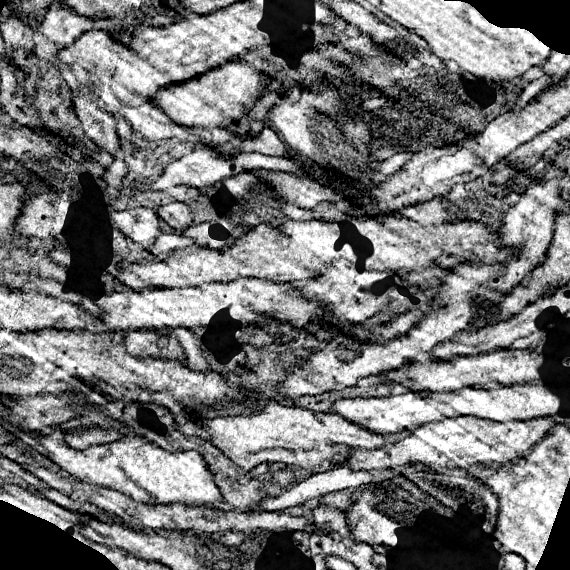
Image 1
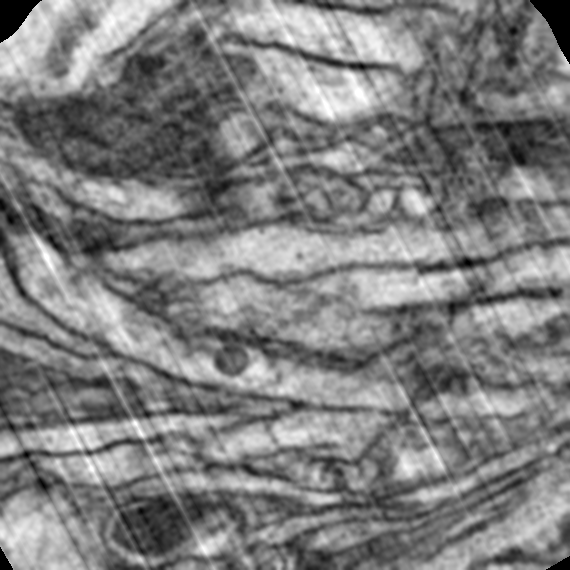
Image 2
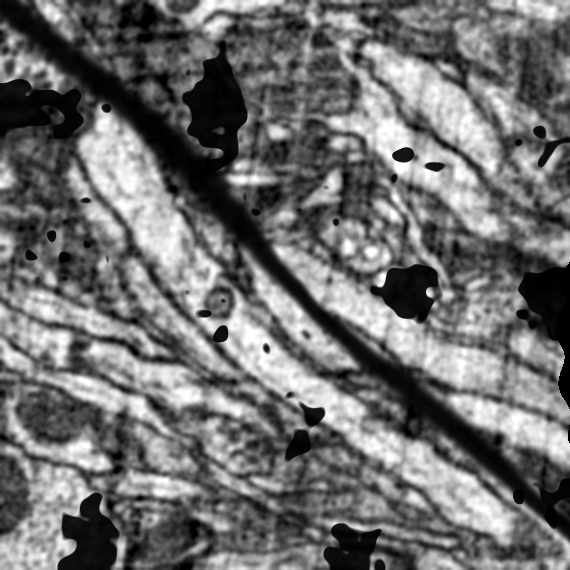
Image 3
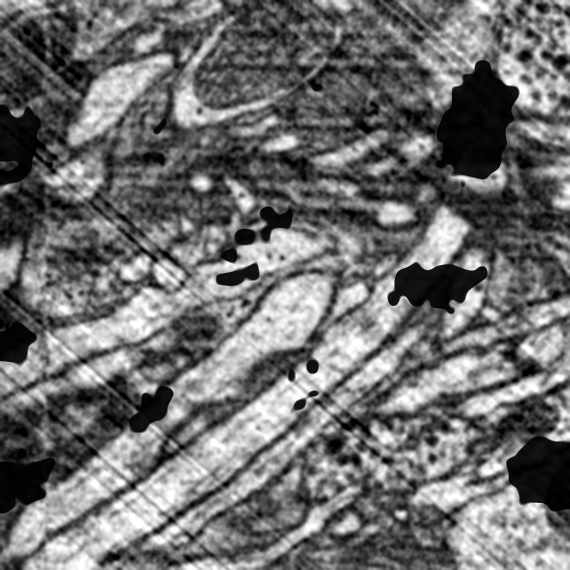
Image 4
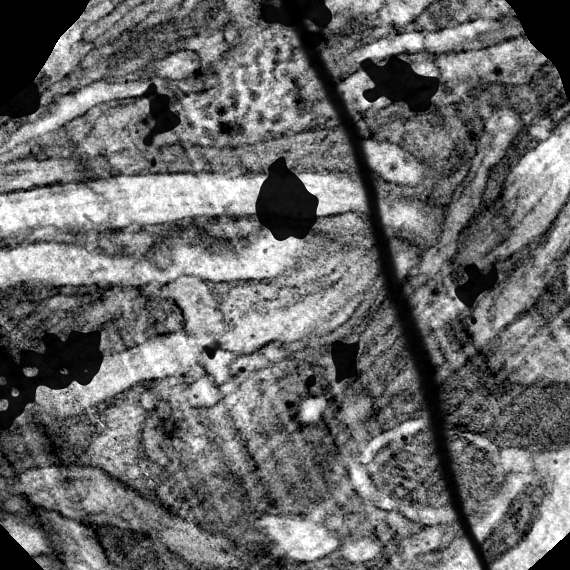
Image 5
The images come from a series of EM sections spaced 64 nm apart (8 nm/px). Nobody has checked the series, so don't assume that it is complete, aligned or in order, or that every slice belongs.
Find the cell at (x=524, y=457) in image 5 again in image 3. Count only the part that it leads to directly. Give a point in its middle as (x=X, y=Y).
(x=217, y=28)

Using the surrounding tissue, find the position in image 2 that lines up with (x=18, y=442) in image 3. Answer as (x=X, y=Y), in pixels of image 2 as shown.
(x=132, y=564)

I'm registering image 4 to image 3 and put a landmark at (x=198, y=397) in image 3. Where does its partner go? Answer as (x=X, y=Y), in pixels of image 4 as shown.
(x=382, y=410)

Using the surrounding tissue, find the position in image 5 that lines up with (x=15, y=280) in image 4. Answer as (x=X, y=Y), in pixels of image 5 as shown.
(x=99, y=468)

